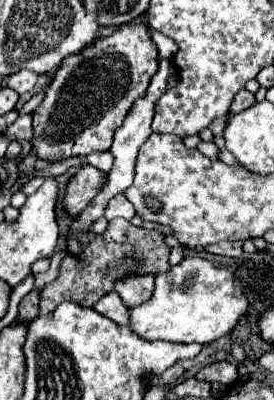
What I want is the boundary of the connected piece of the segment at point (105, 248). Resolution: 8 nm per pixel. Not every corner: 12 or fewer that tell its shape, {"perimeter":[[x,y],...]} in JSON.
{"perimeter":[[125,219],[67,255],[39,291],[93,307],[125,275],[163,273],[169,247]]}

